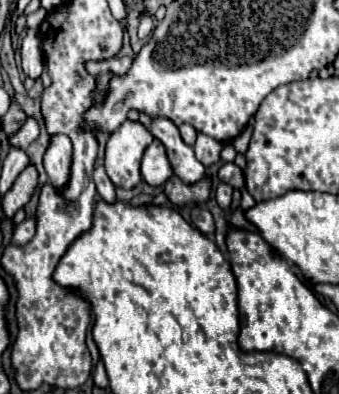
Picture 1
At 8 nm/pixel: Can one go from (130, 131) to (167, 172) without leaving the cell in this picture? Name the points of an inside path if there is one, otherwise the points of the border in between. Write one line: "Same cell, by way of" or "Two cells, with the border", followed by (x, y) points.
Two cells, with the border (142, 180), (142, 174), (140, 171), (141, 160), (143, 154), (145, 153), (145, 150), (153, 143), (154, 138)

